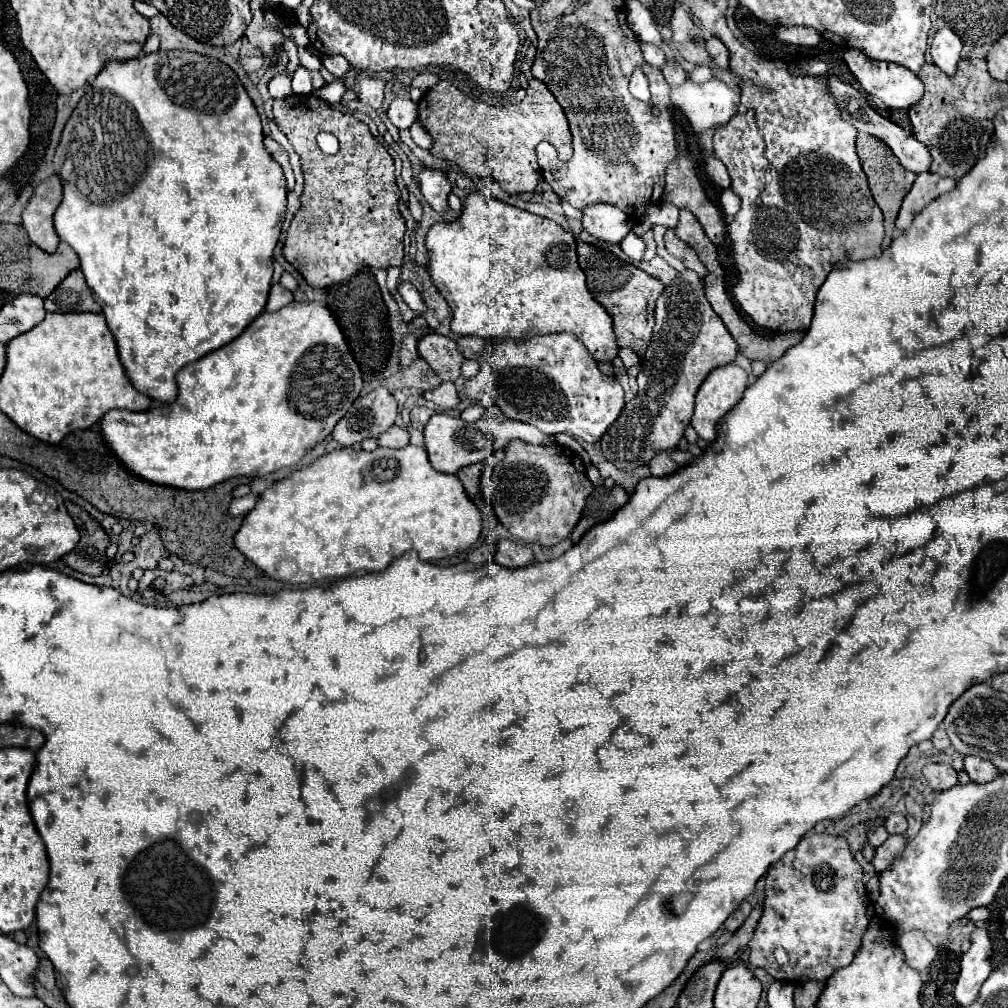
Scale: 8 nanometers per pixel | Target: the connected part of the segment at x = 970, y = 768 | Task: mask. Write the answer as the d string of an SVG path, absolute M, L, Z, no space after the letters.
M966 757L964 759L964 767L966 767L966 773L970 775L972 783L988 783L996 775L1004 773L1004 771L996 769L996 765L992 765L990 761L984 761L980 757Z

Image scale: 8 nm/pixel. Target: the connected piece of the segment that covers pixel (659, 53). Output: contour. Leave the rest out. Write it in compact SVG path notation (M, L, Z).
M642 43L642 53L644 53L644 59L646 63L654 65L654 67L664 67L666 65L666 55L660 47L654 47L654 45L648 45L648 43Z

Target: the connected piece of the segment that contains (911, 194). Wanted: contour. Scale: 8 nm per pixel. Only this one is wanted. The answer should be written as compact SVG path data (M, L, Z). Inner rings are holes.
M928 171L926 173L920 173L918 179L914 181L912 189L904 197L900 215L896 219L896 227L900 231L908 229L916 213L920 213L930 201L934 201L936 197L952 191L954 187L956 187L956 181L954 179L944 179L944 177L934 175L934 173L928 173Z

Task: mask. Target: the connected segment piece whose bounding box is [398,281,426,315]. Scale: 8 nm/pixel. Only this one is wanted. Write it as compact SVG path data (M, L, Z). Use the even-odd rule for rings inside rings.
M402 281L398 285L398 293L402 295L402 299L408 303L410 309L416 311L416 315L422 315L426 311L426 305L424 305L424 299L420 295L420 291L410 283L410 281Z

